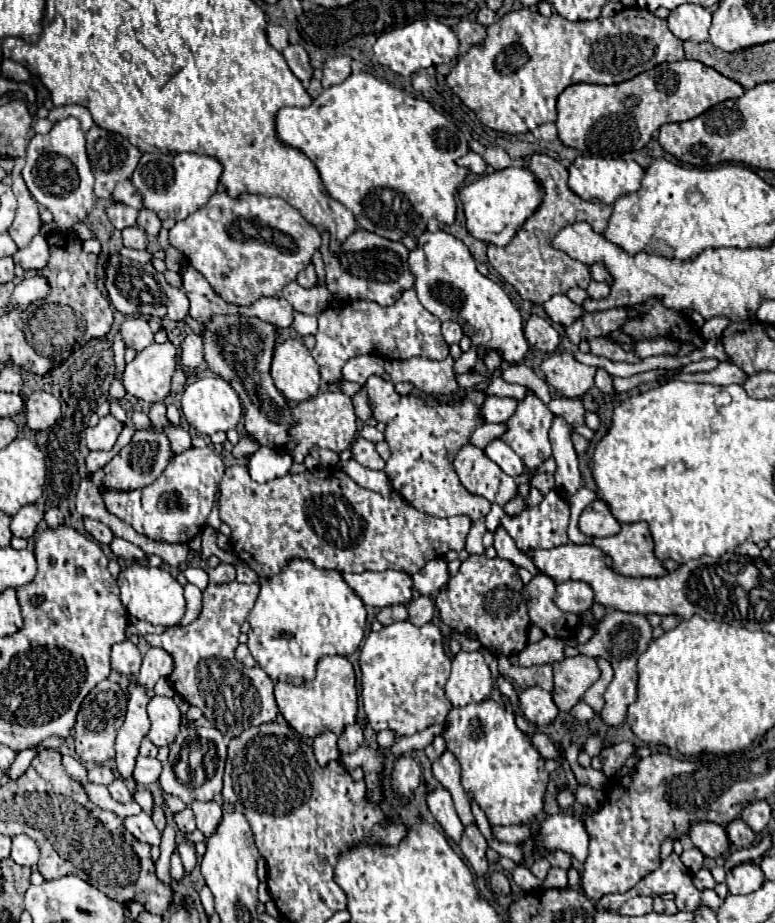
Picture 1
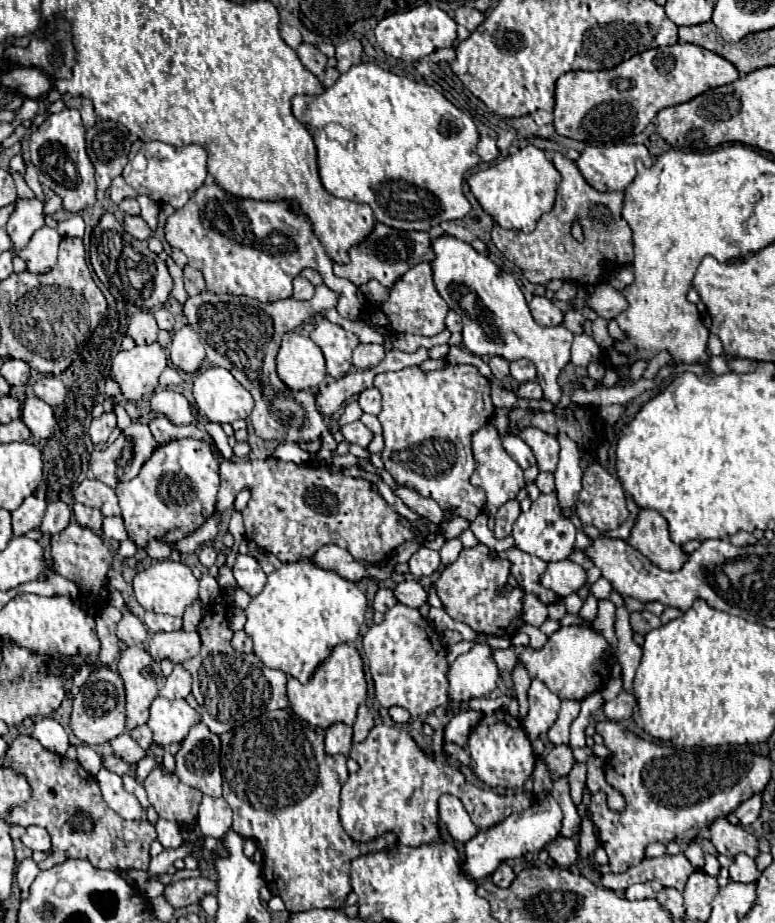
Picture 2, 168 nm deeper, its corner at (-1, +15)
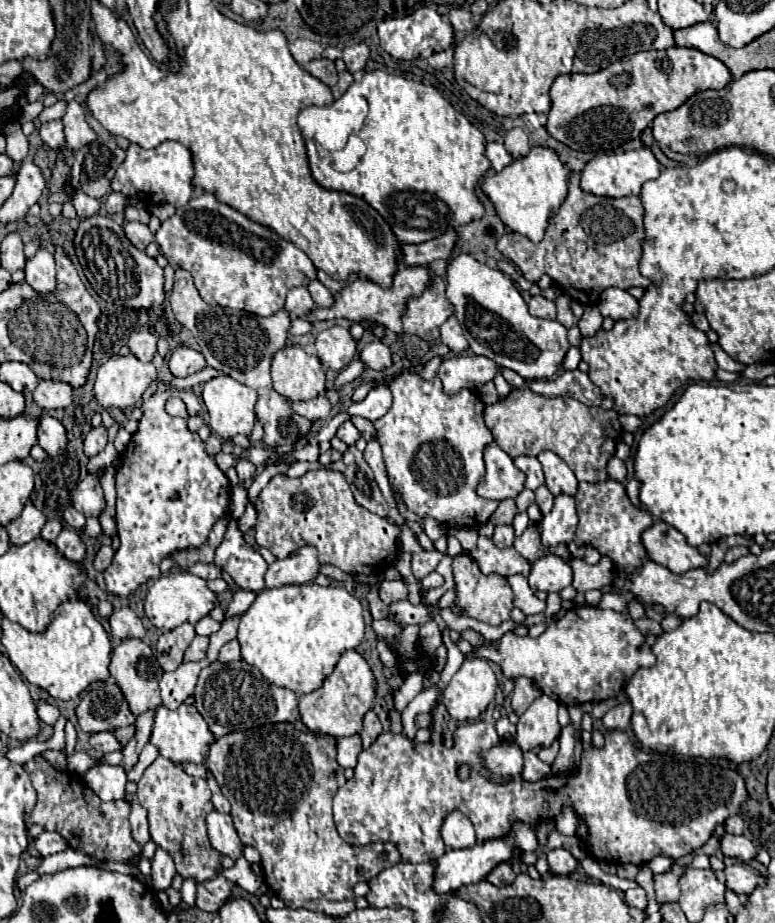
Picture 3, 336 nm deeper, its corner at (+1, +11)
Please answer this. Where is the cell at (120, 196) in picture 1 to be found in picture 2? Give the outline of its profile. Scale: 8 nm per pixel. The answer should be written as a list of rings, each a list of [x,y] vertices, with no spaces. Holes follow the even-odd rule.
[[[114,177],[110,185],[110,199],[114,203],[120,203],[122,199],[128,199],[128,197],[138,197],[138,193],[124,181],[124,177]]]

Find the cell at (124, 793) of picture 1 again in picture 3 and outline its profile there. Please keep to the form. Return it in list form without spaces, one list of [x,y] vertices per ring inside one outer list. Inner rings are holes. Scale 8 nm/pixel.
[[[134,801],[132,803],[132,813],[130,813],[130,831],[132,837],[138,845],[146,845],[150,841],[150,833],[148,833],[148,821],[146,821],[146,813],[144,807]]]

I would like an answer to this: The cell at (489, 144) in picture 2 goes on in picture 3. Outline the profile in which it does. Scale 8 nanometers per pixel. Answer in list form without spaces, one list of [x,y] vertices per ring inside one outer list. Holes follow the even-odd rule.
[[[488,143],[486,145],[486,157],[490,159],[494,171],[502,171],[506,165],[510,165],[514,161],[502,143]]]

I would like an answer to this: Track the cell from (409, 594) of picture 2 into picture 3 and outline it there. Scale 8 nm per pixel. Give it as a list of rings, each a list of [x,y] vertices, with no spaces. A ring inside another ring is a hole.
[[[382,581],[380,583],[380,599],[384,603],[394,603],[394,601],[400,601],[400,599],[406,599],[408,597],[408,589],[404,585],[404,581]]]

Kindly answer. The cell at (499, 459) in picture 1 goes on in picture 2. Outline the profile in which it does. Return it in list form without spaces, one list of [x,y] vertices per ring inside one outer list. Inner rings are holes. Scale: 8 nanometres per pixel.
[[[506,435],[506,437],[502,437],[502,447],[508,451],[508,455],[510,455],[522,469],[526,469],[526,467],[530,467],[530,465],[536,463],[536,459],[534,459],[534,455],[532,455],[532,449],[530,449],[522,439],[518,439],[516,435]]]

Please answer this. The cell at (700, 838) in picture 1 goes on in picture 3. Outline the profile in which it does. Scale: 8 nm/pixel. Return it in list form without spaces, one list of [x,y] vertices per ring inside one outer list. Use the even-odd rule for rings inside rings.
[[[724,835],[720,841],[720,849],[726,857],[734,857],[740,861],[750,861],[756,857],[756,847],[752,845],[752,841],[748,841],[744,835]]]

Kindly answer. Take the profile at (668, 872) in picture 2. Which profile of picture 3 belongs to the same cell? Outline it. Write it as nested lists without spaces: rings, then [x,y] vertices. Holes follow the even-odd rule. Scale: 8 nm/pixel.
[[[674,865],[670,871],[660,873],[654,877],[654,889],[656,889],[656,899],[658,903],[676,903],[680,897],[680,887],[678,887],[678,879],[680,879],[682,867]]]

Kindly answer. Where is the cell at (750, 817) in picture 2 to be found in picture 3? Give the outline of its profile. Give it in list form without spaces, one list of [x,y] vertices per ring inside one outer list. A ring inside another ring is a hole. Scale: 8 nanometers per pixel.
[[[734,815],[734,817],[730,817],[730,819],[724,823],[724,831],[726,831],[726,833],[742,835],[742,829],[744,829],[744,823],[742,823],[742,817],[740,817],[740,815]]]

